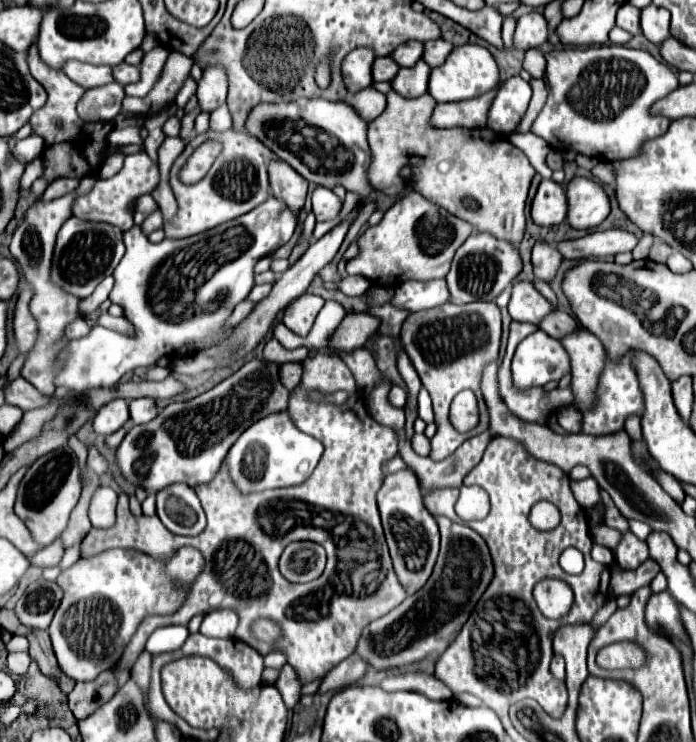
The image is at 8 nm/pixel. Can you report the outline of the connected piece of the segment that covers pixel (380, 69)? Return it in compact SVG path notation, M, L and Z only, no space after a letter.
M378 57L372 63L372 79L374 81L392 81L392 77L398 73L398 65L392 61L392 57Z

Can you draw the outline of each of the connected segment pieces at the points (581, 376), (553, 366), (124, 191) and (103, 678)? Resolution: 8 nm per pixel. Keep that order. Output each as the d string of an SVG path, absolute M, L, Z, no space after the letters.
M584 329L562 339L562 345L572 359L572 381L570 389L574 393L576 409L588 409L592 397L596 397L596 385L604 369L604 345L600 339Z
M537 329L518 345L512 359L512 377L520 389L542 387L570 373L568 353L558 339Z
M136 153L136 155L126 155L124 159L124 167L110 179L98 179L94 189L88 195L82 195L74 201L72 213L78 219L86 219L86 221L100 221L100 223L108 223L114 225L122 231L128 231L134 221L132 215L128 211L128 205L132 199L144 195L144 193L152 193L158 185L160 177L158 177L158 165L154 161L150 161L148 155L144 153Z
M112 671L100 673L96 679L86 683L76 683L74 691L68 693L68 705L76 719L88 717L104 705L116 693L116 677Z

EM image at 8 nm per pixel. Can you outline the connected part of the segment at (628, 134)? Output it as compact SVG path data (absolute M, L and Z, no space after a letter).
M602 45L602 47L576 47L553 50L545 55L545 80L550 82L548 101L532 125L532 133L542 137L554 149L572 149L580 155L598 157L602 161L618 161L634 157L640 145L648 139L666 133L670 121L656 121L648 109L656 99L666 97L678 87L676 73L650 53L630 49L626 45Z

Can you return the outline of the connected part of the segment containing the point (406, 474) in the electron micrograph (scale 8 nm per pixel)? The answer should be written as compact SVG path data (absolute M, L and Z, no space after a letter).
M406 467L384 479L378 491L378 509L380 509L386 541L390 547L390 555L394 561L394 571L400 583L406 587L406 593L412 595L428 581L432 567L436 563L438 545L440 545L436 519L426 511L422 503L420 483L412 469Z

